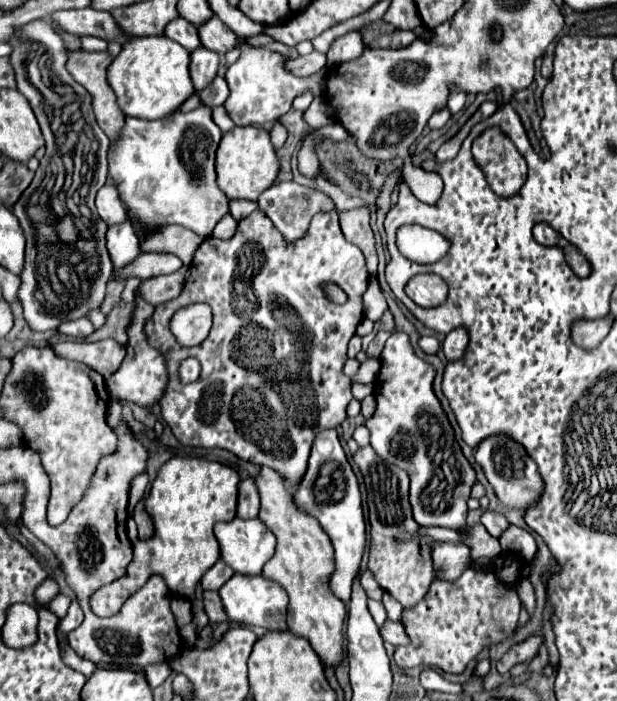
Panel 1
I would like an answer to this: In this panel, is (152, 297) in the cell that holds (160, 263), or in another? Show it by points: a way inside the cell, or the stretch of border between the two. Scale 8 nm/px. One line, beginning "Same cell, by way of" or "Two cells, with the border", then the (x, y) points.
Two cells, with the border (141, 280), (150, 279), (151, 277), (156, 277), (159, 275), (176, 273), (177, 271), (179, 271), (179, 269), (181, 269), (181, 267), (184, 266)

